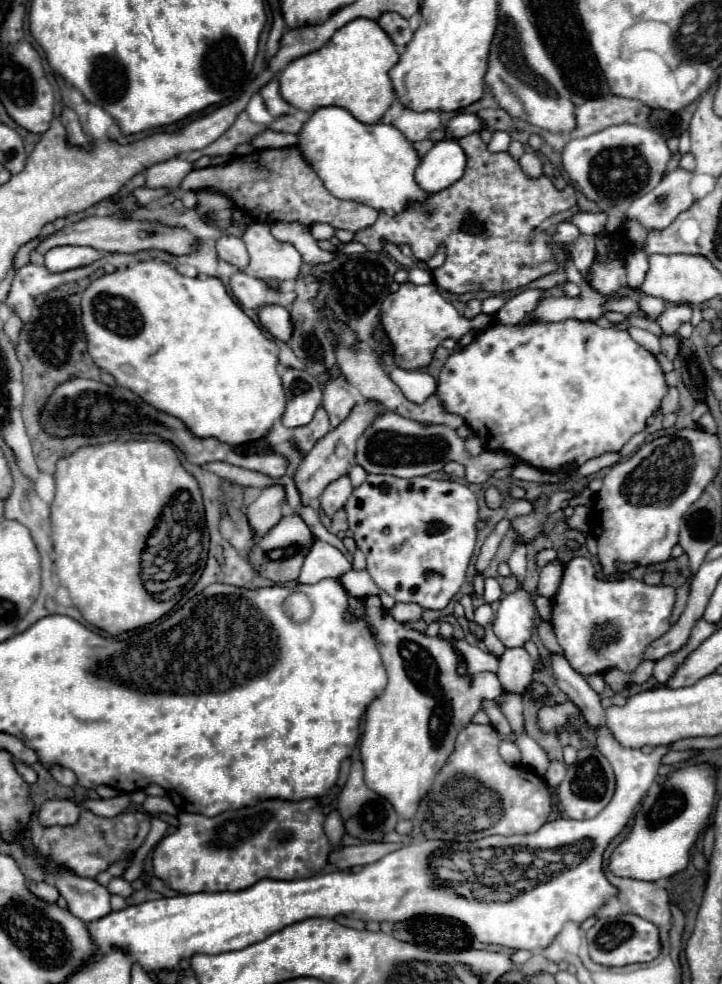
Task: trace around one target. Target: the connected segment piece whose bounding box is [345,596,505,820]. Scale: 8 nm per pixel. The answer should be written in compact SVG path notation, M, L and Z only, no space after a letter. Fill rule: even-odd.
M365 596L359 602L363 614L357 616L353 608L347 608L345 618L349 622L355 618L365 622L389 676L383 694L365 712L365 728L359 744L365 784L387 798L403 818L411 820L419 800L429 792L435 774L453 752L457 734L483 710L483 700L497 702L505 694L505 688L495 672L459 674L463 658L453 640L407 628L403 622L391 618L379 596Z

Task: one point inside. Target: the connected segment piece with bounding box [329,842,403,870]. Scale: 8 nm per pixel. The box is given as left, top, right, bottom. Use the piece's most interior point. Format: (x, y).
(349, 856)

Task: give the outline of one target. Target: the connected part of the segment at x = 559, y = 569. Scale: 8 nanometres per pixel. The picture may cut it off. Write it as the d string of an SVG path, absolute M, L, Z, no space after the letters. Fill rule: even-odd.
M549 562L549 564L541 570L537 592L543 594L543 596L547 596L547 598L553 598L555 592L557 592L557 586L559 586L559 582L561 582L561 576L563 576L563 564Z

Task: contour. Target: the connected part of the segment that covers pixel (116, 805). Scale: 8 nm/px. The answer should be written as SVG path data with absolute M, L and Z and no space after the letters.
M121 794L121 796L115 796L115 798L97 798L97 800L83 800L81 806L91 810L93 814L99 814L103 818L115 818L117 814L121 814L127 806L131 804L131 798L127 794Z

